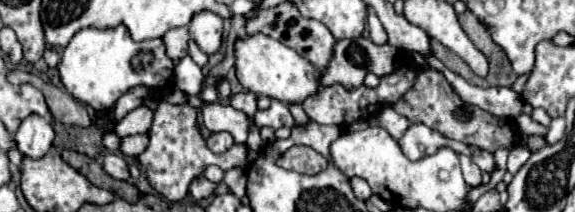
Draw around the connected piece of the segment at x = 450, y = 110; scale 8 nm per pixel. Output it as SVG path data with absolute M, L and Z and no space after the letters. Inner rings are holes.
M421 68L421 70L425 70L425 72L421 72L417 76L415 92L411 88L411 92L407 92L407 96L403 96L393 106L395 112L405 116L409 122L421 122L421 124L441 132L445 138L453 138L453 140L459 140L459 142L469 144L469 146L477 146L477 148L487 150L487 152L495 152L497 148L511 146L515 142L515 130L507 118L497 118L485 110L479 110L477 106L465 104L453 92L451 84L443 78L441 72L429 70L429 68ZM415 96L419 96L419 104L417 104Z

